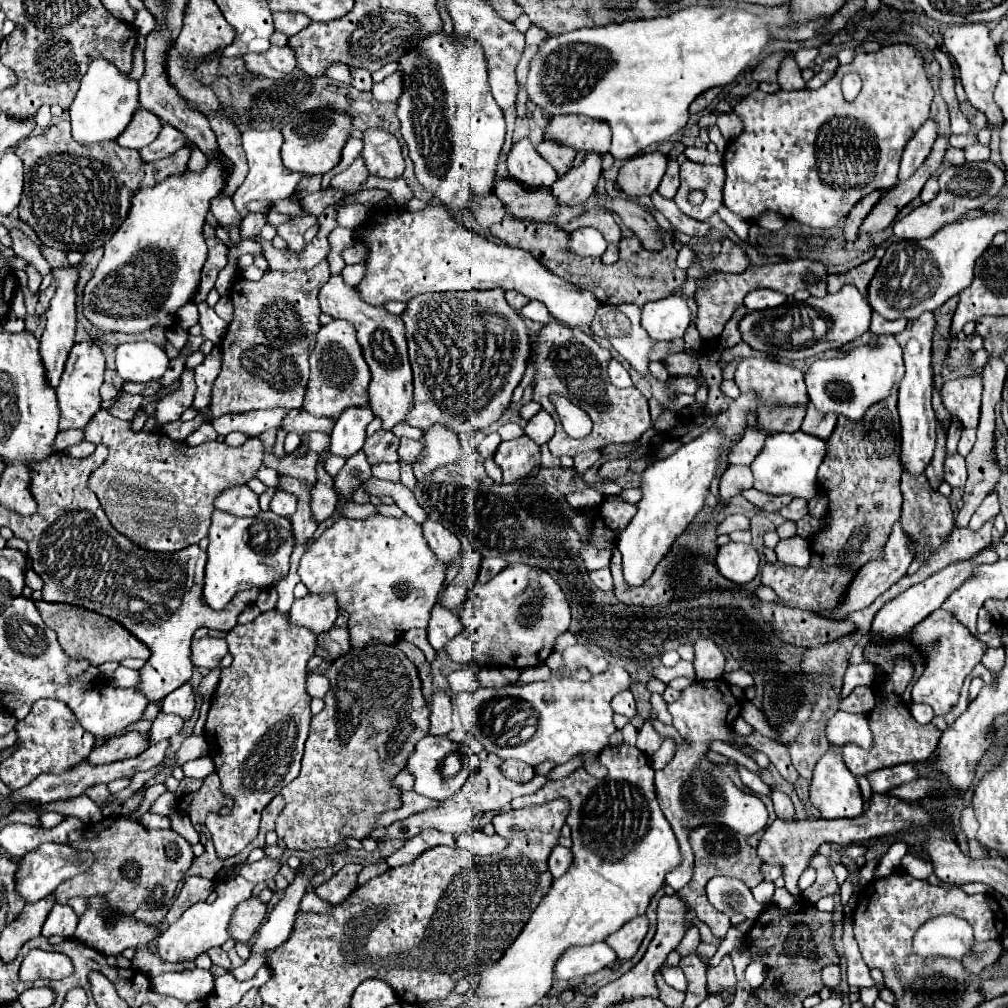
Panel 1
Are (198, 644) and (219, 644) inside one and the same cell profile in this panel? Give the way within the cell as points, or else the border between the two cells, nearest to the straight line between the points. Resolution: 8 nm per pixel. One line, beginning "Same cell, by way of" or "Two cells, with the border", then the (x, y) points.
Same cell, by way of (208, 647)

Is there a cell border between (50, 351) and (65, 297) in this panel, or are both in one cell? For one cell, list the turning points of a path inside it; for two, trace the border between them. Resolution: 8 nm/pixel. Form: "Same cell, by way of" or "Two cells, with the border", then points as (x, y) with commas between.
Same cell, by way of (54, 324)

